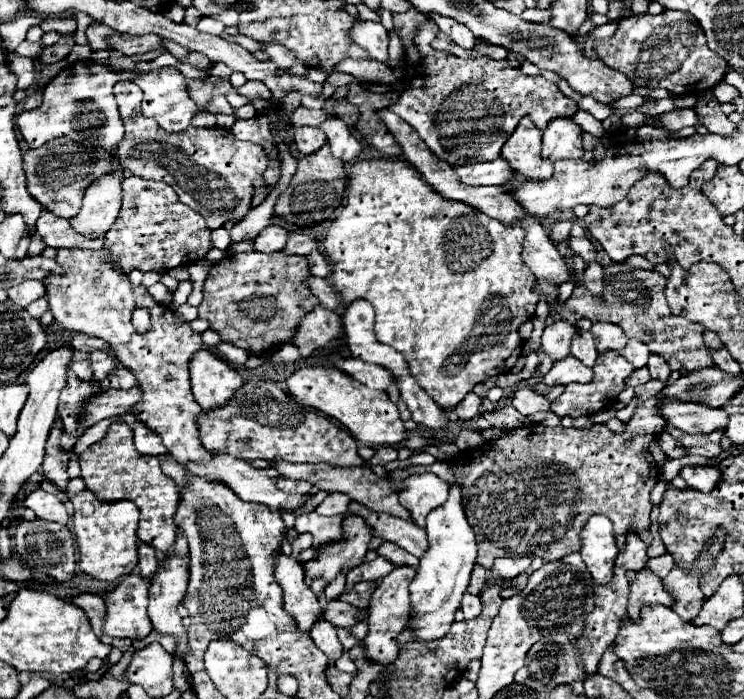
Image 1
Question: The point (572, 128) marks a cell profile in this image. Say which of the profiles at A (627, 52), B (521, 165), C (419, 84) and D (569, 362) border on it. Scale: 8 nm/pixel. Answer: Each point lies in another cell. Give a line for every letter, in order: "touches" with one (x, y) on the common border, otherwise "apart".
A: apart
B: touches (541, 149)
C: touches (555, 118)
D: apart

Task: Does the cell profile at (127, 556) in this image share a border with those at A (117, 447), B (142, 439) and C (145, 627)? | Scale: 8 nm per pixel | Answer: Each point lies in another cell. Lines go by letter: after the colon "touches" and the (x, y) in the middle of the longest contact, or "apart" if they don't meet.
A: touches (119, 500)
B: apart
C: touches (127, 574)

